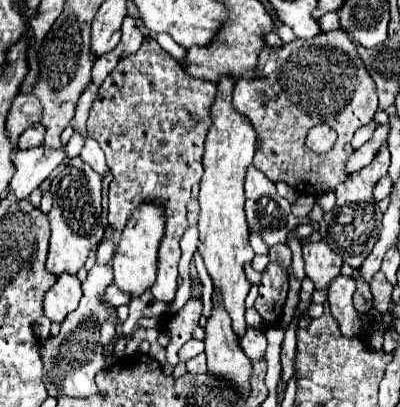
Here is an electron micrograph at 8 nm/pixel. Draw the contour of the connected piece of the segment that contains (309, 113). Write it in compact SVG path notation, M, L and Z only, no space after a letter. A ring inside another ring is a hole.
M334 30L334 32L322 32L320 36L312 40L294 40L292 44L284 44L282 48L270 48L266 46L260 54L258 60L258 72L254 80L238 80L234 88L234 108L236 112L244 114L250 122L252 128L256 130L260 138L260 148L256 150L254 160L260 160L260 170L276 184L276 182L286 182L290 188L294 188L298 194L324 194L324 192L334 192L336 186L344 184L350 174L344 170L344 162L350 158L354 152L352 148L352 136L356 128L368 124L378 108L378 96L376 96L376 86L364 68L364 62L356 54L354 42L344 30ZM324 116L328 116L328 126L332 126L338 132L336 146L326 152L326 154L314 154L304 138L310 126L316 126L324 122Z

